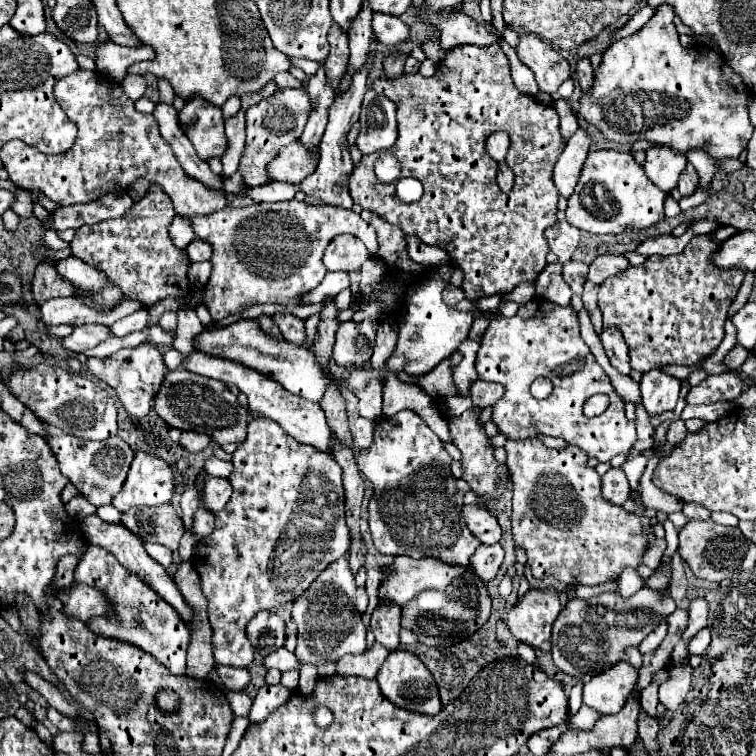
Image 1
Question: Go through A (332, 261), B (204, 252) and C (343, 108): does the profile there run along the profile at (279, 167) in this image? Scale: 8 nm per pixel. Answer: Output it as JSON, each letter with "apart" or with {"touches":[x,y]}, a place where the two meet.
{"A":"apart","B":"apart","C":{"touches":[316,166]}}

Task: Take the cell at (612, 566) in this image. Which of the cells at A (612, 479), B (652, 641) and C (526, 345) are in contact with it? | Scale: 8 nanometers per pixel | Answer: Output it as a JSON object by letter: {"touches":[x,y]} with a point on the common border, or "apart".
{"A":{"touches":[604,496]},"B":"apart","C":{"touches":[580,449]}}

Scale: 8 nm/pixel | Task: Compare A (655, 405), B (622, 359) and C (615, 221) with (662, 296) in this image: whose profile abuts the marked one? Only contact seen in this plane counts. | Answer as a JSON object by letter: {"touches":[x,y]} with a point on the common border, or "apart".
{"A":{"touches":[652,368]},"B":{"touches":[625,343]},"C":"apart"}

